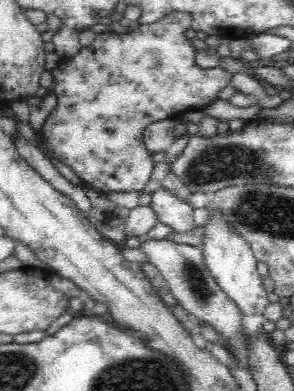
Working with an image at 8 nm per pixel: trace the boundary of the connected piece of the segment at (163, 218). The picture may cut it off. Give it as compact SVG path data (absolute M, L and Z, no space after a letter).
M164 187L157 188L151 194L149 204L158 222L172 227L172 232L186 232L196 227L192 218L193 208L182 197Z

